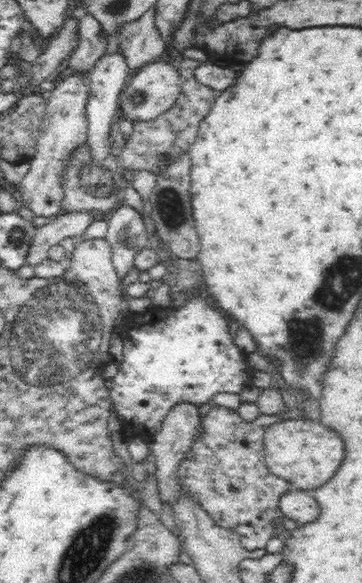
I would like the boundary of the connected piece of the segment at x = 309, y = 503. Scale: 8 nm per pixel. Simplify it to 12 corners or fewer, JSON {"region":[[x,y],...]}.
{"region":[[293,490],[279,508],[298,524],[317,520],[321,505],[312,492]]}

